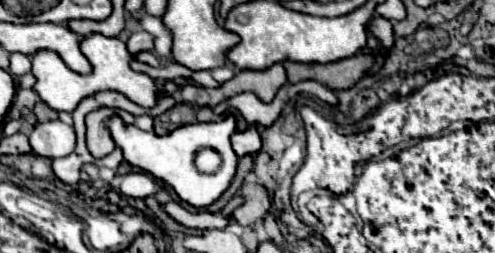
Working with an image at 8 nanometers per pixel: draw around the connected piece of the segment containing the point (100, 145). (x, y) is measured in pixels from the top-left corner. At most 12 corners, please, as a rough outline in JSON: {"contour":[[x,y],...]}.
{"contour":[[97,108],[87,114],[87,148],[95,158],[115,150],[105,128],[113,114],[135,120],[119,108]]}

